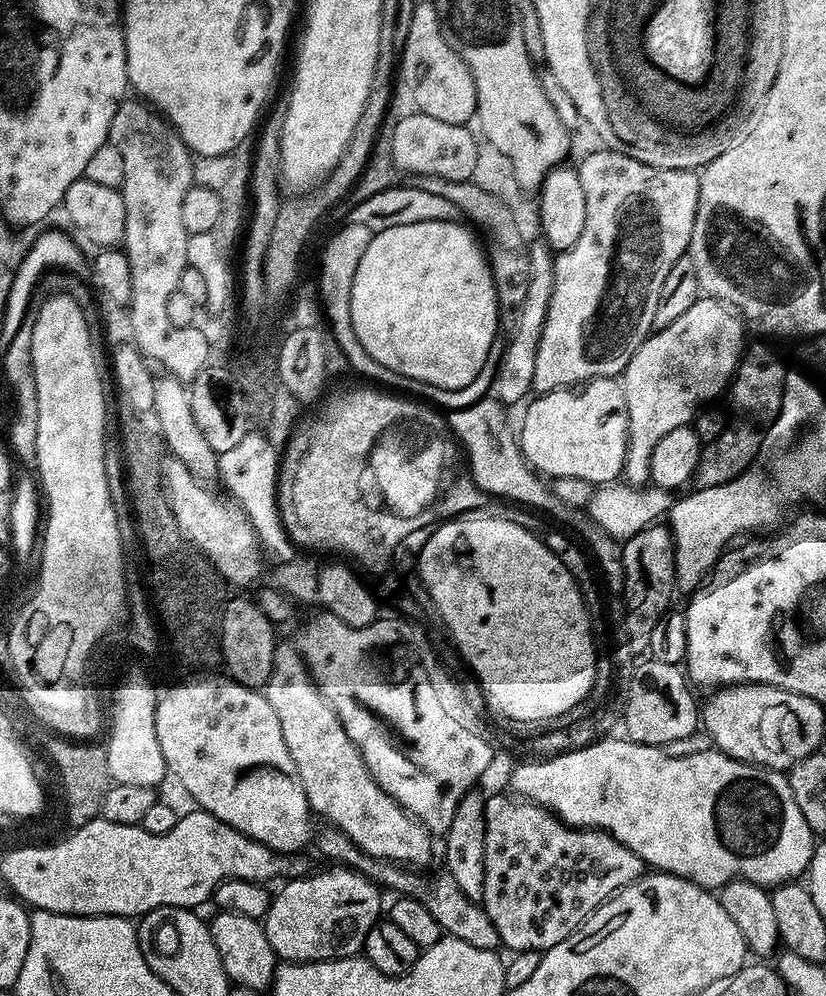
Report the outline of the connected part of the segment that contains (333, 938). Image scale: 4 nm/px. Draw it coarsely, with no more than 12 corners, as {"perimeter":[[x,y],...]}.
{"perimeter":[[333,867],[292,878],[263,925],[281,961],[363,953],[376,881]]}

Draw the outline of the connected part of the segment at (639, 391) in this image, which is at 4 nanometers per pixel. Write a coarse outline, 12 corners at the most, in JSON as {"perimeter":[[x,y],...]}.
{"perimeter":[[701,298],[622,373],[623,479],[730,381],[746,325]]}

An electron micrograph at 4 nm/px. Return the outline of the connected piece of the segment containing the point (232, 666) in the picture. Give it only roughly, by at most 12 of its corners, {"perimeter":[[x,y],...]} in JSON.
{"perimeter":[[229,599],[220,618],[227,675],[263,689],[277,629],[251,599]]}

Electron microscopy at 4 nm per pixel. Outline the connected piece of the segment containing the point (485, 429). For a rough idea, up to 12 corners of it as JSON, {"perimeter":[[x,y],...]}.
{"perimeter":[[483,398],[446,423],[481,493],[549,512],[623,589],[624,550],[566,506],[524,456],[505,405]]}

